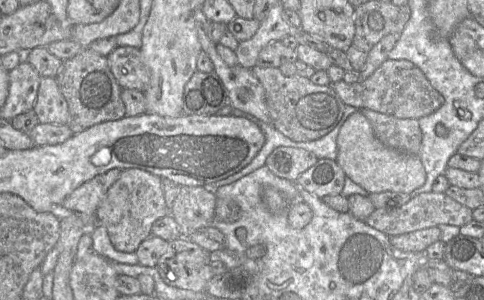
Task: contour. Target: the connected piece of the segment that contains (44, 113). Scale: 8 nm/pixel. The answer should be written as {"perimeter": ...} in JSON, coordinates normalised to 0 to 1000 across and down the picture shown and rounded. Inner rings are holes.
{"perimeter":[[[87,257],[66,363],[81,410],[143,420],[143,357],[114,257]]]}

